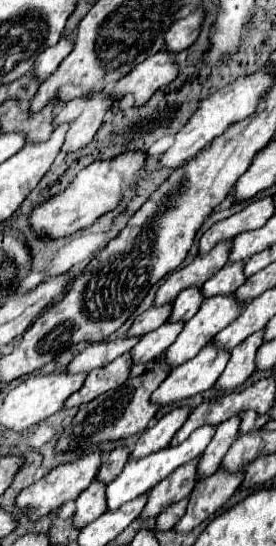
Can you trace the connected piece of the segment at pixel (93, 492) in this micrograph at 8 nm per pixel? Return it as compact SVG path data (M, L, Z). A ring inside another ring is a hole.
M94 479L90 483L90 487L80 493L80 497L76 499L76 513L74 513L76 527L82 529L84 525L88 525L90 521L94 521L96 517L100 517L106 511L104 489L106 489L106 483Z

